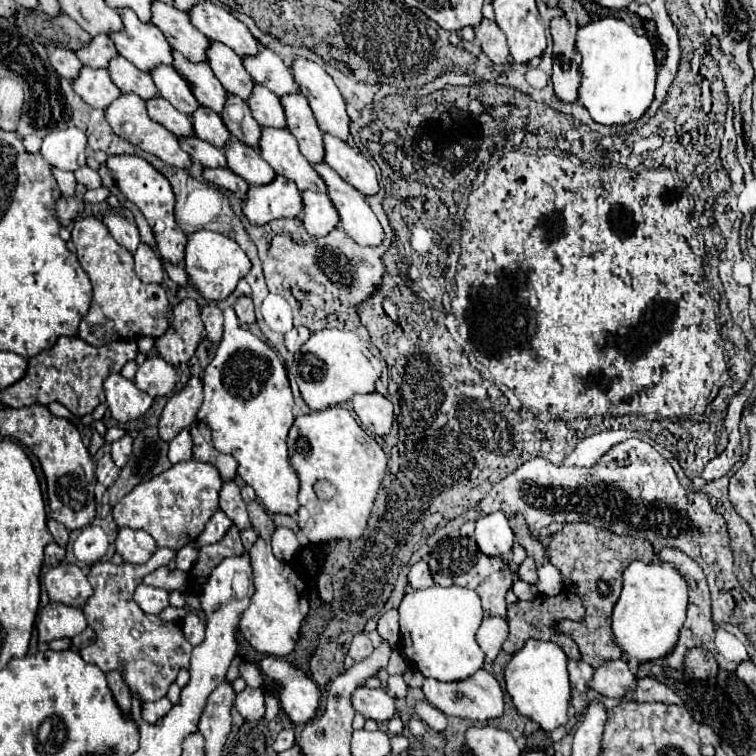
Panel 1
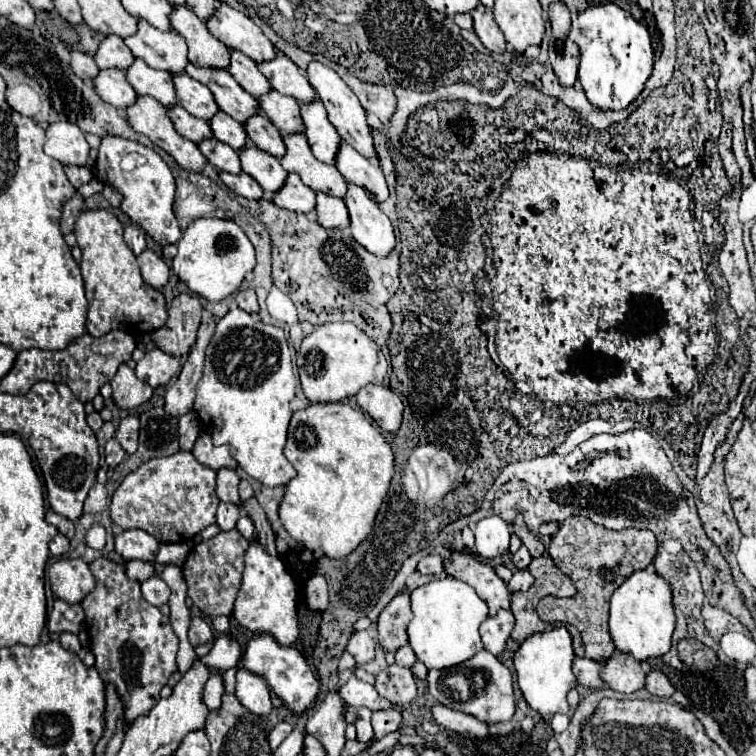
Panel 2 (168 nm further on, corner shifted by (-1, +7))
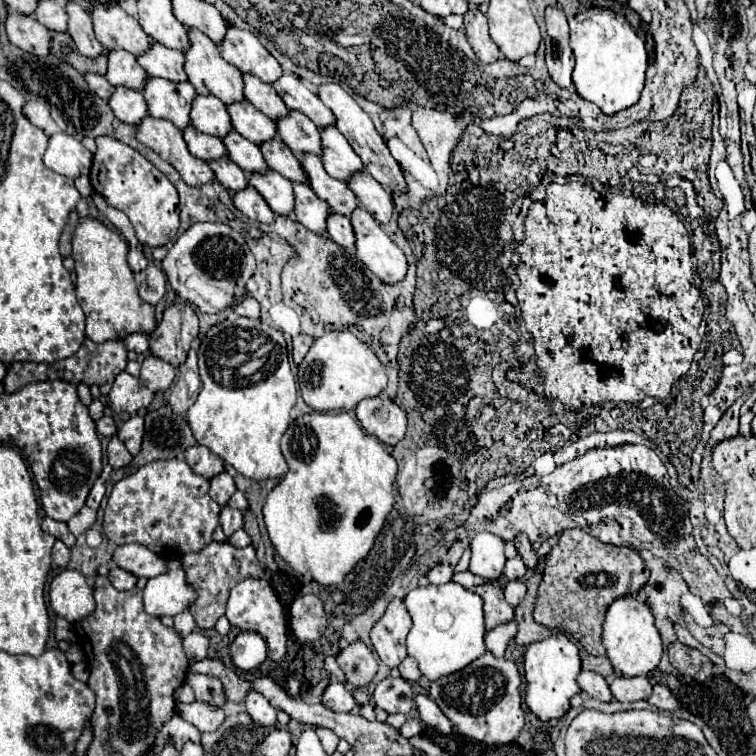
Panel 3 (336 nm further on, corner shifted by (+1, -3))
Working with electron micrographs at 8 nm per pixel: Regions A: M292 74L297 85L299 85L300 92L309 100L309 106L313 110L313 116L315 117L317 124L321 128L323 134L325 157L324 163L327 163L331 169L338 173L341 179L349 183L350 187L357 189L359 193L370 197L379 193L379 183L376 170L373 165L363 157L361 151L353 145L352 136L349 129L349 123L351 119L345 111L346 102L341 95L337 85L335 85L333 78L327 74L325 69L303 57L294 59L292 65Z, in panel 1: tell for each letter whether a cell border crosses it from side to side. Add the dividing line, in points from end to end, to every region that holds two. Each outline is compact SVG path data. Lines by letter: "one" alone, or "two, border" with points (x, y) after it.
A: two, border (324, 133), (329, 132), (352, 144)

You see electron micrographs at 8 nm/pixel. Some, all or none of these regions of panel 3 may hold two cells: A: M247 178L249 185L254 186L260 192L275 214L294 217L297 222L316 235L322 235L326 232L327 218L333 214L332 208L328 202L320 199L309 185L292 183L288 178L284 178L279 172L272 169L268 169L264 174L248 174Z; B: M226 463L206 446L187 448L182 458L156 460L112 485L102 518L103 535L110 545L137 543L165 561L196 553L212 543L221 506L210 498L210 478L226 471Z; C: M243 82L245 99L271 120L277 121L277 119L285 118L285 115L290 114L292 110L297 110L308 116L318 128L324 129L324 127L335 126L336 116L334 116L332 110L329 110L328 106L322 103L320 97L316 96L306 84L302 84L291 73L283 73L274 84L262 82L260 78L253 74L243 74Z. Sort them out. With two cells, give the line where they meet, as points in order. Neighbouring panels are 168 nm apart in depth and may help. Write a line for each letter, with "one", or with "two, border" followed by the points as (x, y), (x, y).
A: two, border (293, 183), (294, 207), (292, 215)
B: two, border (184, 456), (185, 461), (195, 473), (203, 475), (208, 479)
C: two, border (271, 84), (280, 98), (290, 111)

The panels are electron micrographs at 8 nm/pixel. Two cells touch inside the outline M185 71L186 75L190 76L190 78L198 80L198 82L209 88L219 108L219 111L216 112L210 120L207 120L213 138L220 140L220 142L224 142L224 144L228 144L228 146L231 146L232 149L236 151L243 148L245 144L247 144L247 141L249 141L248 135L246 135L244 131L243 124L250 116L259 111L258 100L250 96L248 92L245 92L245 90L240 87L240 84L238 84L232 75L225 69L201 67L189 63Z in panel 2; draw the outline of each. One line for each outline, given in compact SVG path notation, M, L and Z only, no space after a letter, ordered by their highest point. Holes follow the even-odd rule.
M189 63L185 71L190 78L209 88L219 111L226 112L237 122L244 124L259 111L258 100L245 92L227 70Z
M216 112L207 122L210 125L213 138L228 144L236 151L243 148L249 141L243 124L231 118L226 112Z

